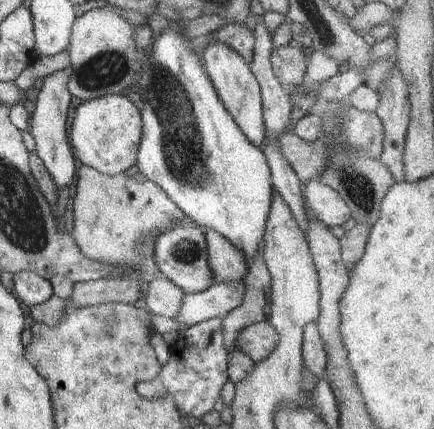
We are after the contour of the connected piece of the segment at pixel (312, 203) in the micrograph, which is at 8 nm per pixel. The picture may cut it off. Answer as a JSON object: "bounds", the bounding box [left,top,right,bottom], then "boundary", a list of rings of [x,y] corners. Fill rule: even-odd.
{"bounds":[303,180,350,227],"boundary":[[[320,180],[307,181],[303,186],[305,204],[326,227],[340,227],[350,219],[349,207],[331,187]]]}

